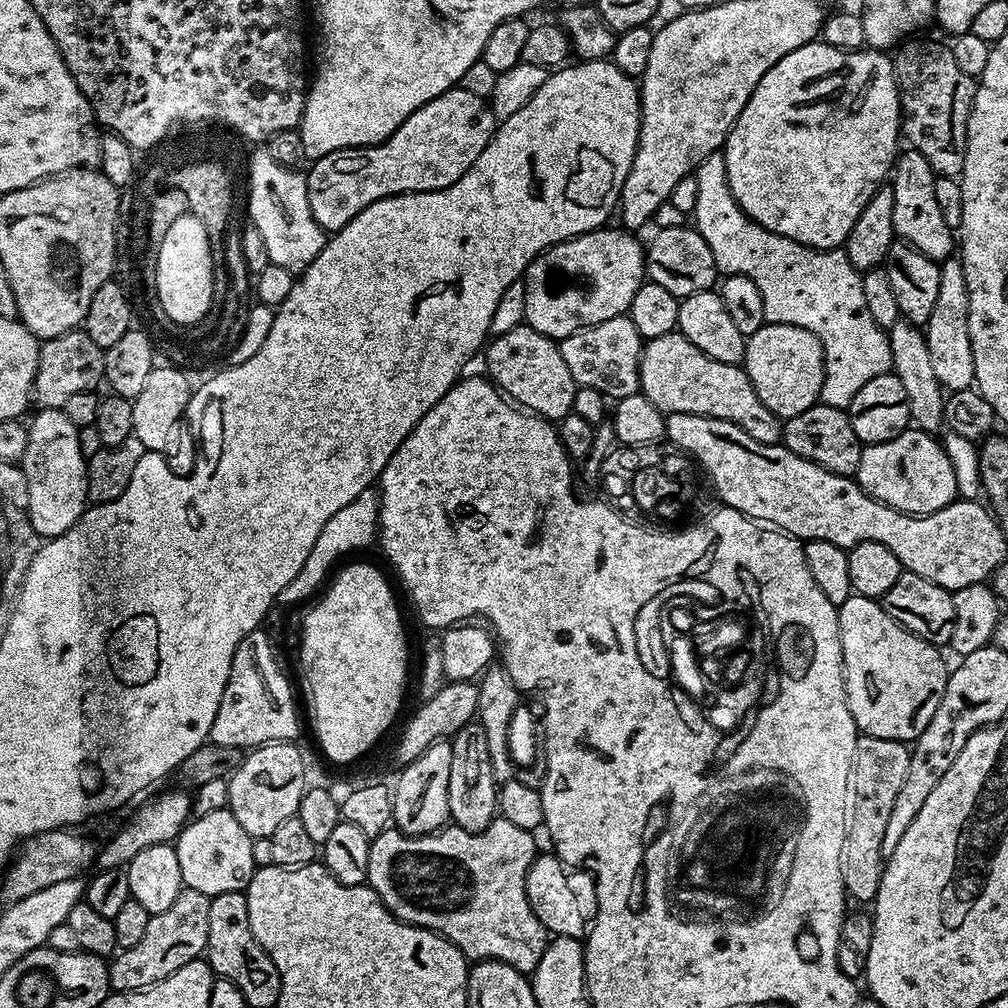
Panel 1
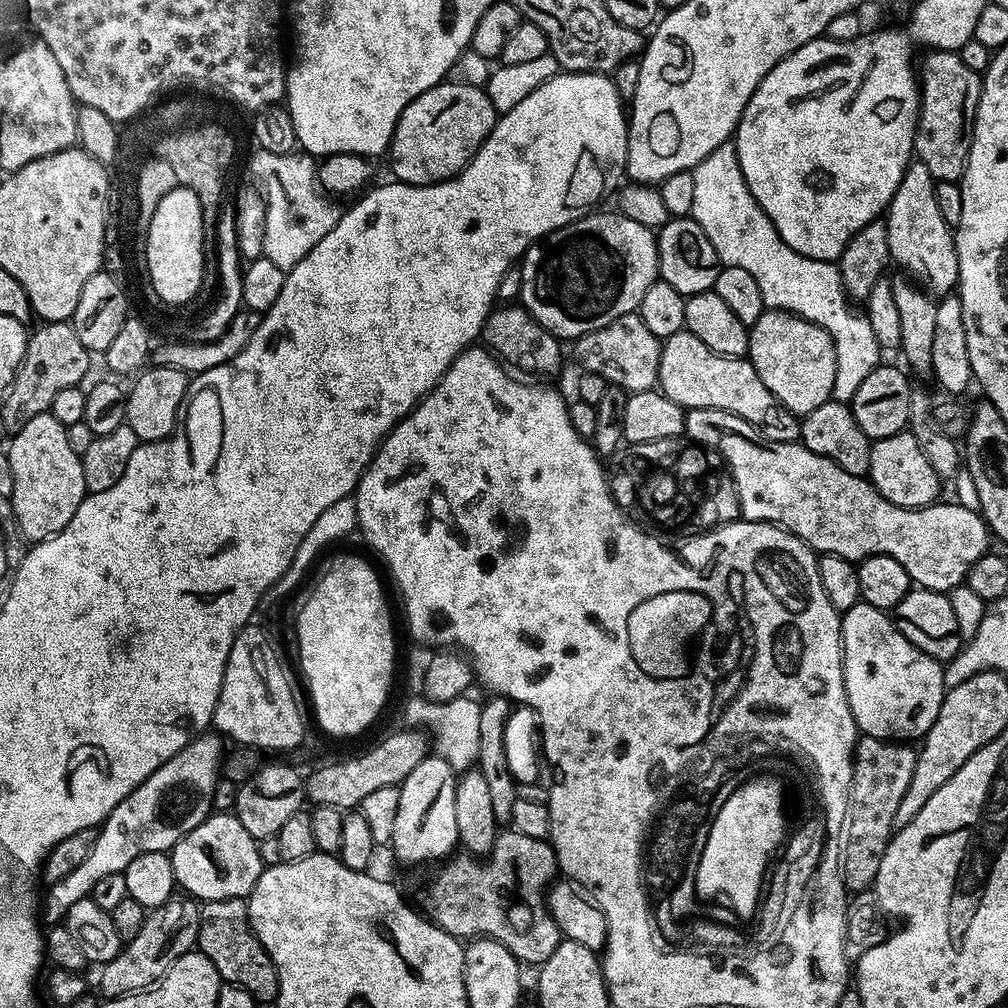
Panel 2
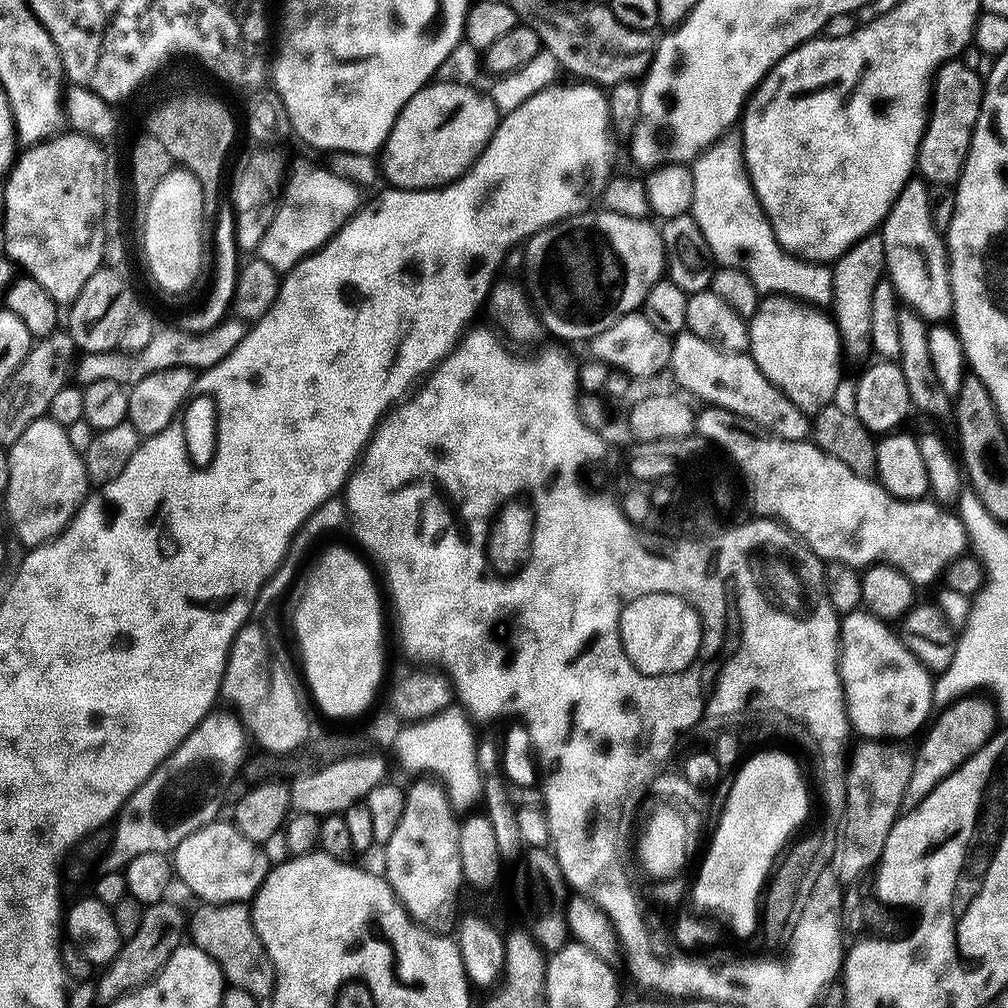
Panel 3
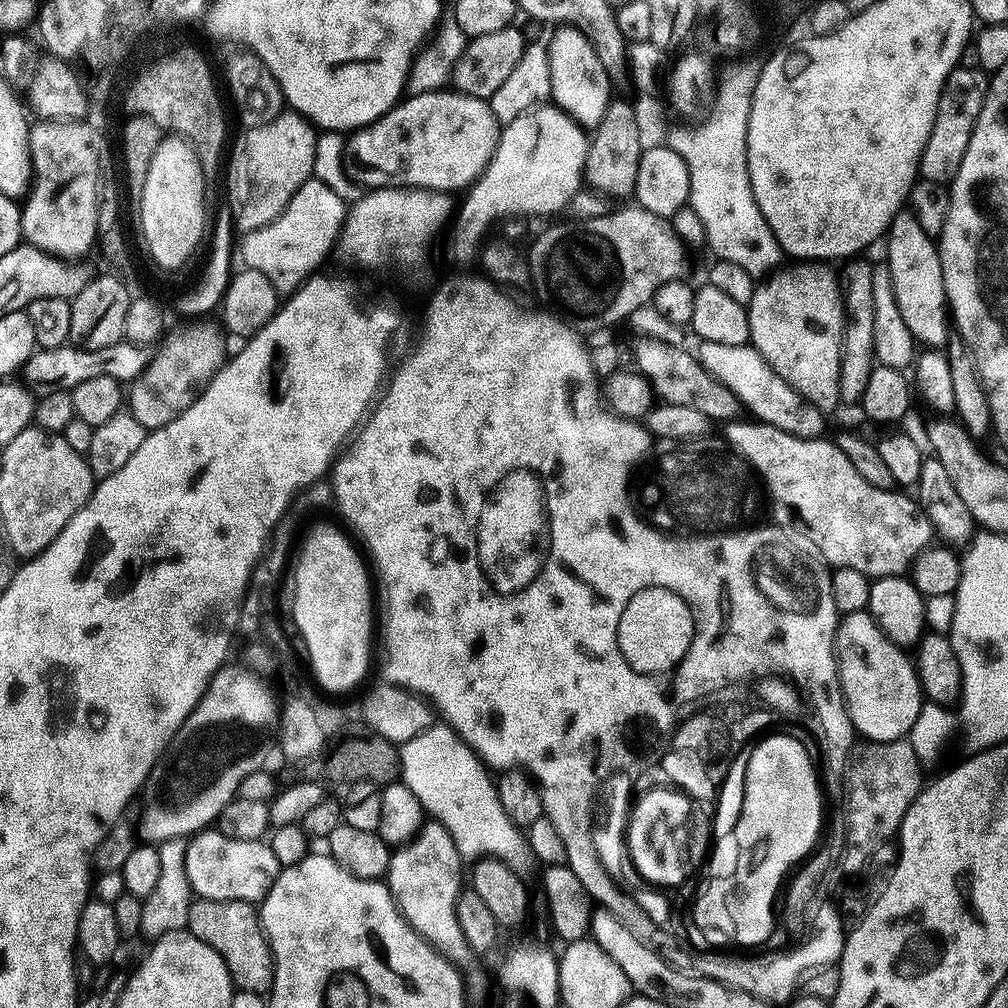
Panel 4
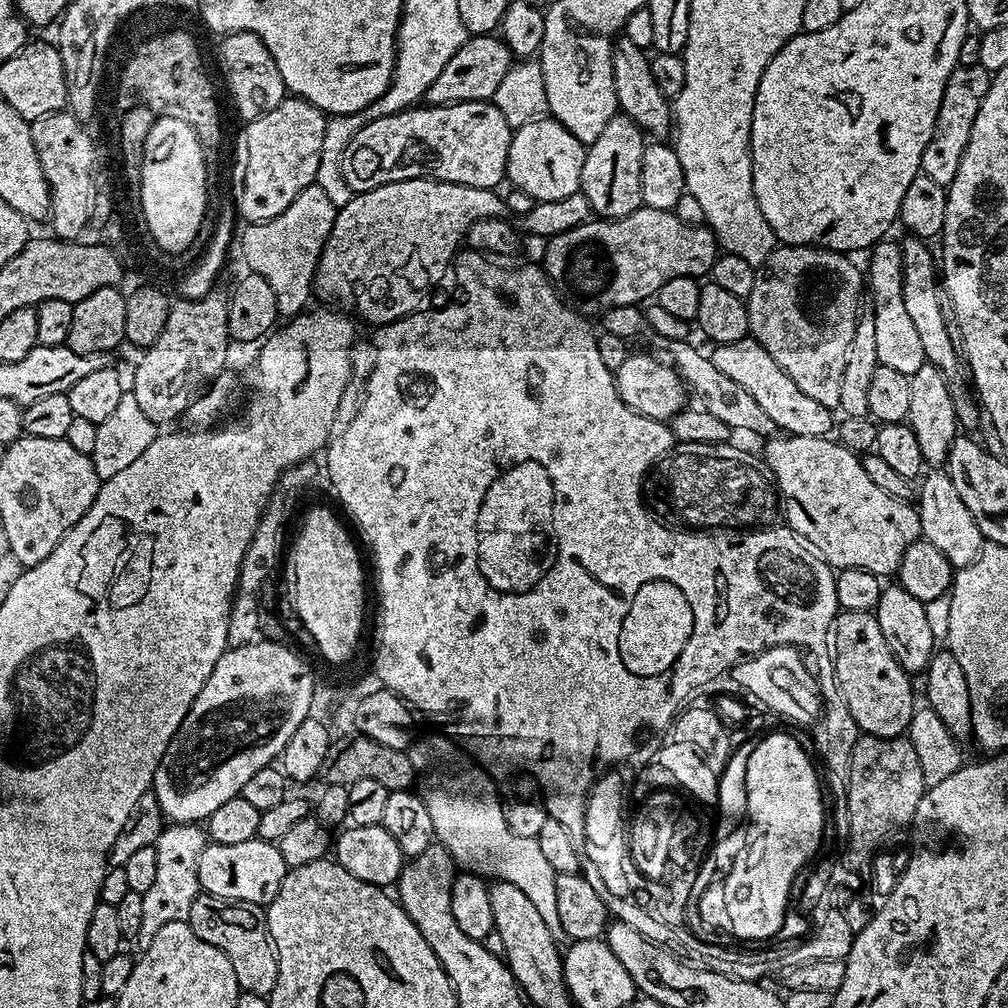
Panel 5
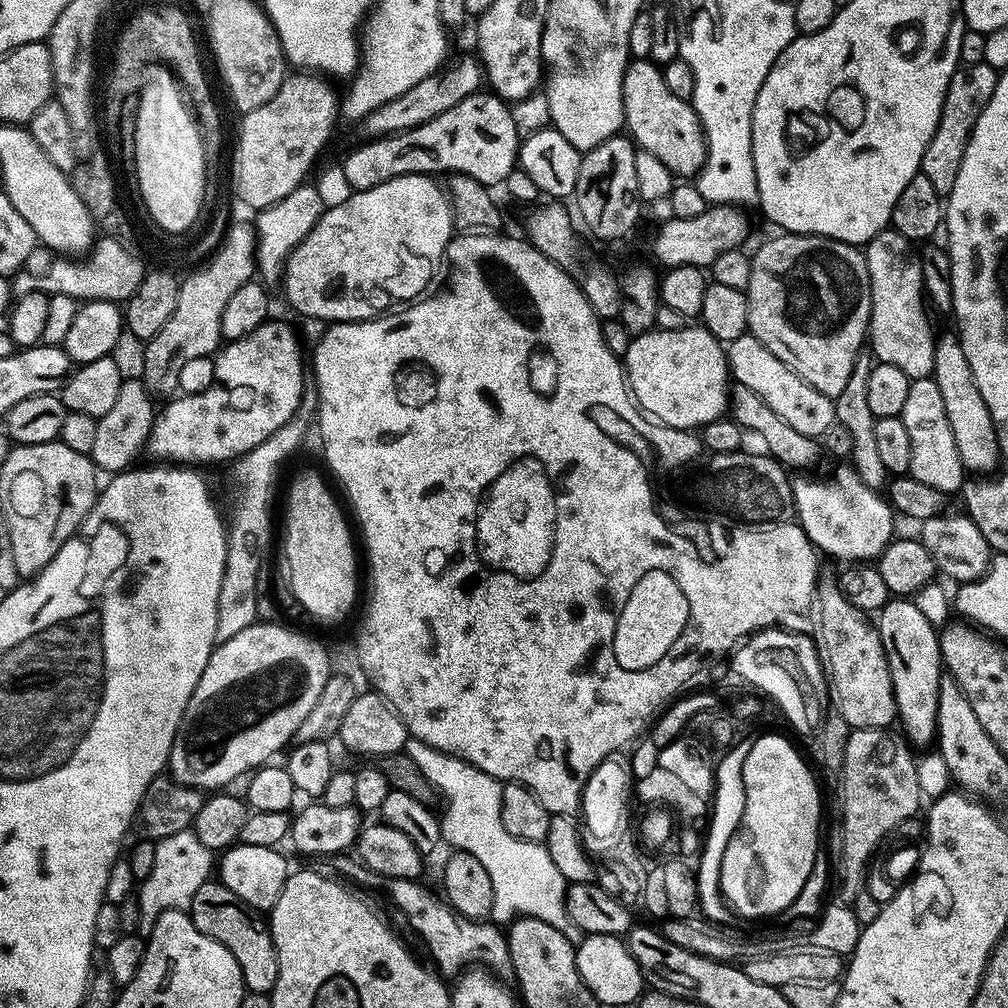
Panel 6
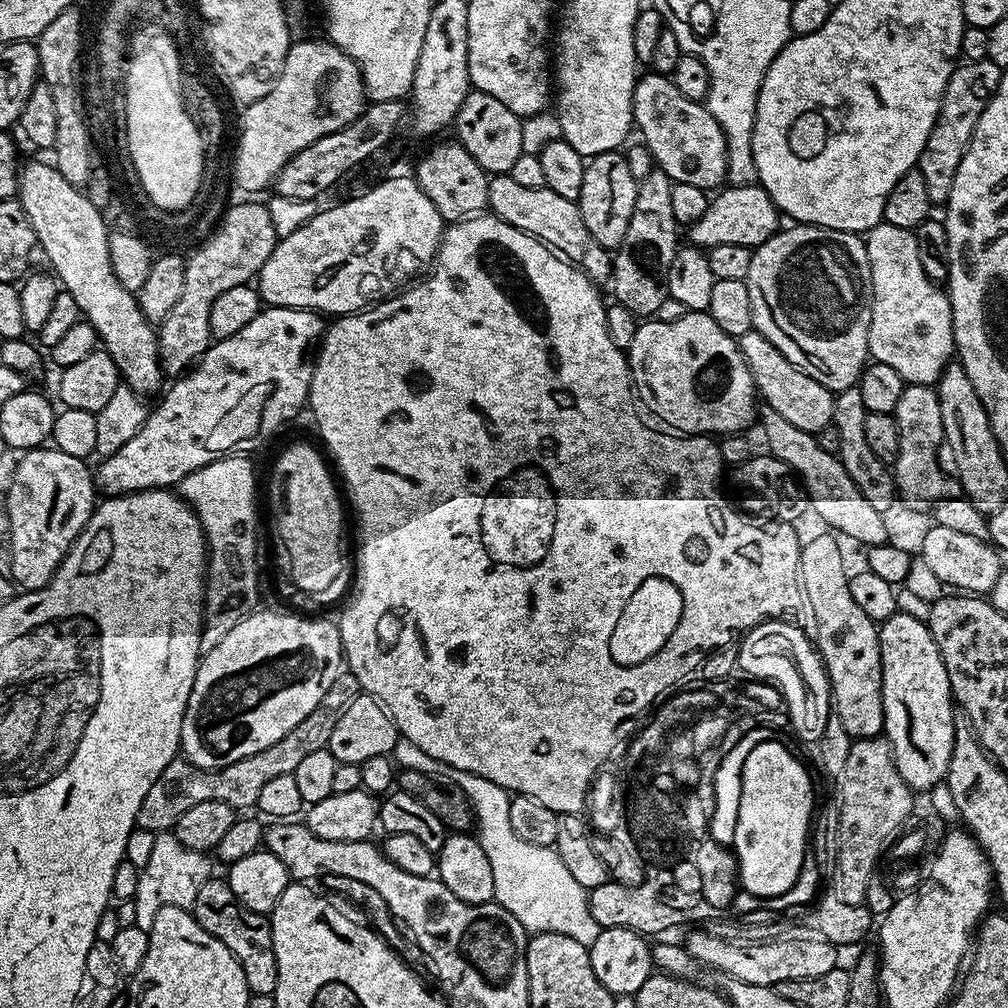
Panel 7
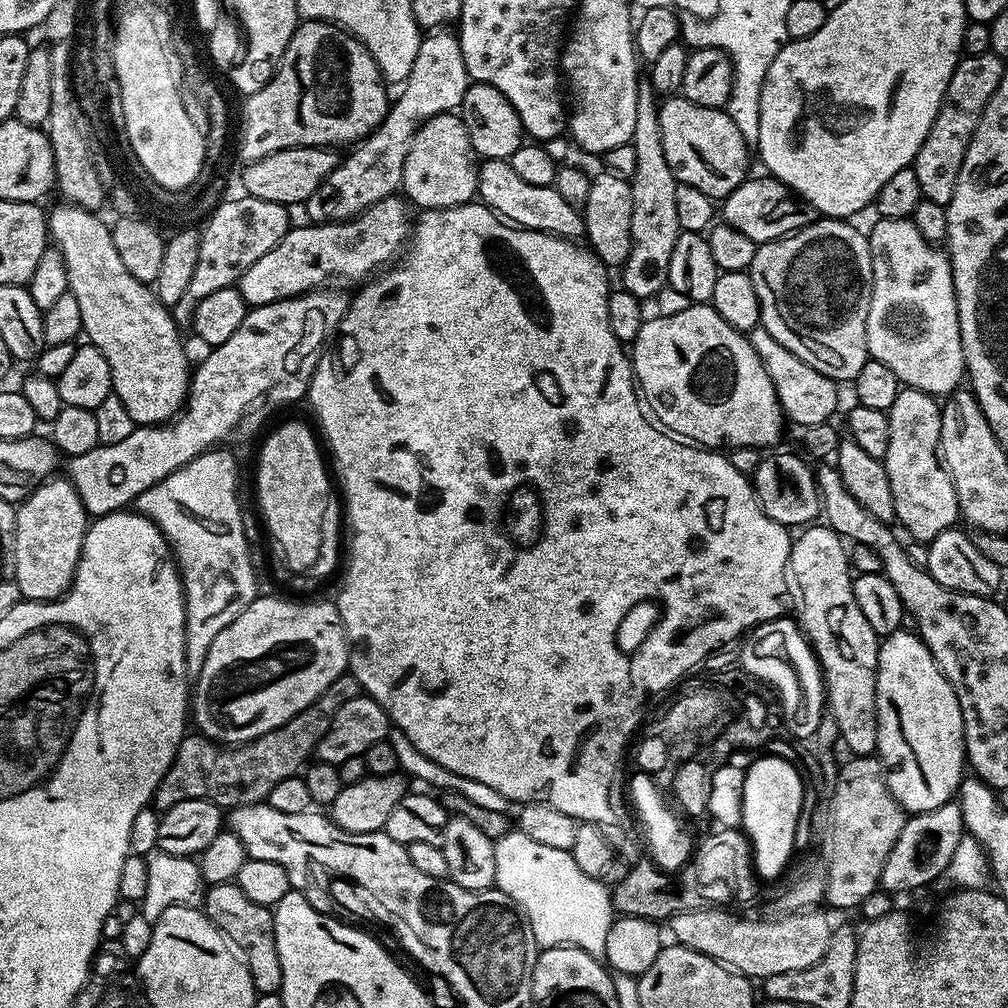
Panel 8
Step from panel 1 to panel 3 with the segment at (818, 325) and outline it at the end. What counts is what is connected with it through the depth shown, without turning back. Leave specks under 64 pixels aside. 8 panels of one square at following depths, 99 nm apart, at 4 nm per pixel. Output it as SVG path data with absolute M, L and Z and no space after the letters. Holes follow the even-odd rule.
M736 130L714 141L690 164L694 198L690 215L696 219L717 265L740 268L762 294L801 298L816 306L832 300L832 270L820 262L801 260L785 252L756 197L744 165L744 142Z

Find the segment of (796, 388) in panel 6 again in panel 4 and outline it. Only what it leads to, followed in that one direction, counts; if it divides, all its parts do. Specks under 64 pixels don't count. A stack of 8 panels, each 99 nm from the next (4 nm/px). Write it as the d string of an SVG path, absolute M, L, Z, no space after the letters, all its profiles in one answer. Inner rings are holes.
M700 340L697 343L697 348L694 348L694 355L699 360L701 367L705 369L721 383L722 386L729 388L736 395L737 400L745 409L749 408L751 415L755 417L759 423L769 424L778 430L786 430L786 434L794 434L803 440L815 440L823 437L825 413L818 410L818 406L814 406L804 396L798 394L798 390L794 390L789 384L782 379L776 371L766 362L766 358L762 358L762 354L754 347L748 344L742 346L722 346L722 342L706 342Z

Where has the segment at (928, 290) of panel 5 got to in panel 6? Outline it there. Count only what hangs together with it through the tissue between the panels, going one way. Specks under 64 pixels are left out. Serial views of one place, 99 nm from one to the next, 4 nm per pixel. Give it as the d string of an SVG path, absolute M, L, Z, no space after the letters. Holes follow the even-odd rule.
M949 330L936 336L931 379L938 382L942 402L946 405L946 418L950 422L950 431L954 434L954 443L958 445L958 458L962 458L965 469L972 474L995 473L999 469L996 467L1002 463L998 434L994 430L990 410L986 410L986 401L978 391L978 382L974 382L970 362L966 362L962 342L955 331Z

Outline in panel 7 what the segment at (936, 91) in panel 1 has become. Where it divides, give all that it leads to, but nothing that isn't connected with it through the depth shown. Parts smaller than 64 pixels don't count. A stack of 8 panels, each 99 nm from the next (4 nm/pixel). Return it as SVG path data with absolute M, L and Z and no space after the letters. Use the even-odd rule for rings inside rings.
M987 59L960 62L953 67L942 94L940 113L930 130L930 138L926 138L918 165L922 178L926 178L926 191L930 193L933 206L947 205L954 186L954 174L958 174L958 166L962 166L964 152L972 141L978 118L982 118L982 110L986 110L992 95L998 90L1001 71L1000 67Z

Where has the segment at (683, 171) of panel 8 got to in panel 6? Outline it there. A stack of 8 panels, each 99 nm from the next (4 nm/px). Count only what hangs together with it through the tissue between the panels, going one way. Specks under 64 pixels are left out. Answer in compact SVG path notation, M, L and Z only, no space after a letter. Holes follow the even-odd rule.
M632 58L629 59L628 68L622 78L622 98L624 99L624 124L626 132L634 141L637 149L645 148L650 154L655 154L666 168L676 178L695 178L702 170L706 162L706 138L700 125L700 119L691 103L682 98L677 98L671 90L666 87L663 71L651 59Z

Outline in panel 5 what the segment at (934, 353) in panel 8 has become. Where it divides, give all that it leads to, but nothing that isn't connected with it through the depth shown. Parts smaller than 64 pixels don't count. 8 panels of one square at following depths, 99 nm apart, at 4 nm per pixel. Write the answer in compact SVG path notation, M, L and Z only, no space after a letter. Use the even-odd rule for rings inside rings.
M885 238L880 241L879 244L872 245L870 249L870 255L872 257L868 260L868 272L866 268L866 284L870 289L870 296L872 292L872 301L870 301L870 307L874 314L874 331L876 337L876 344L878 345L878 362L880 366L890 366L890 370L898 370L898 374L906 374L908 377L914 375L917 370L926 363L924 359L924 351L922 350L922 342L918 338L918 330L914 326L914 321L910 318L910 313L906 310L906 302L902 302L902 254L900 253L900 244L897 241L892 241L892 238Z

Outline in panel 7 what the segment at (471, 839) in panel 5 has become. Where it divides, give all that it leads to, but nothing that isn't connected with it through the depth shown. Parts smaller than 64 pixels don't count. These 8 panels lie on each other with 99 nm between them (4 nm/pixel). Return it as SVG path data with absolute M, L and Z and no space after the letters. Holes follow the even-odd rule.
M403 738L397 739L391 755L401 769L413 768L427 776L434 776L441 781L455 784L459 791L472 803L472 813L476 816L475 827L482 850L486 850L486 858L490 858L490 870L494 870L495 903L501 904L529 933L557 932L574 938L574 942L582 942L591 946L594 938L598 938L600 924L588 909L588 892L578 882L566 866L558 858L552 848L534 846L530 842L522 842L518 834L514 834L508 825L509 793L504 791L493 780L475 776L462 770L454 770L445 764L437 764L430 754L418 750L414 742Z

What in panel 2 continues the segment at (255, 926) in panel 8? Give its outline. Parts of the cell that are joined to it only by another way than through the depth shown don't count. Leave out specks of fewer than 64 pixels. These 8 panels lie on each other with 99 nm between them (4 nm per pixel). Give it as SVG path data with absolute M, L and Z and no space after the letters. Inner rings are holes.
M244 898L205 900L200 904L200 925L196 935L198 950L214 962L221 981L225 984L242 986L242 990L255 998L261 1005L271 1005L278 994L278 974L268 952L252 933L248 921L248 902Z

